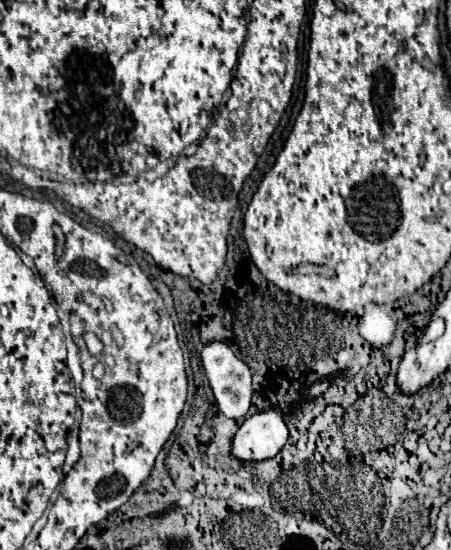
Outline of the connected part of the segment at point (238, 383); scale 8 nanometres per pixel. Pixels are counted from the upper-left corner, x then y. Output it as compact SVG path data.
M224 341L206 343L202 347L202 351L200 351L200 359L202 359L202 367L206 371L208 383L210 383L212 391L214 391L214 397L216 397L216 403L218 403L220 411L226 417L242 419L250 409L250 401L252 401L252 393L254 393L254 389L252 389L252 373L248 369L248 365L244 361L240 361Z

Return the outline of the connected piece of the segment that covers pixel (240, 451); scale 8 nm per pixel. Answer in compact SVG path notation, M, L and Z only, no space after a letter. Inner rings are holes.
M270 407L246 419L232 439L232 457L240 461L264 461L284 447L288 425L278 407Z

